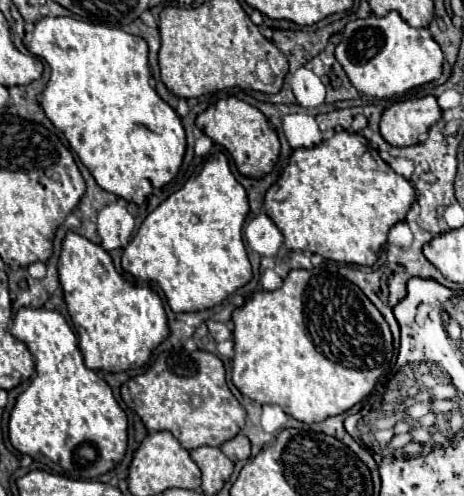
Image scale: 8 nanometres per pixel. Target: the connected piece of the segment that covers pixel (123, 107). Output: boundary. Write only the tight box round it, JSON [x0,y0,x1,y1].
[23,16,185,204]

